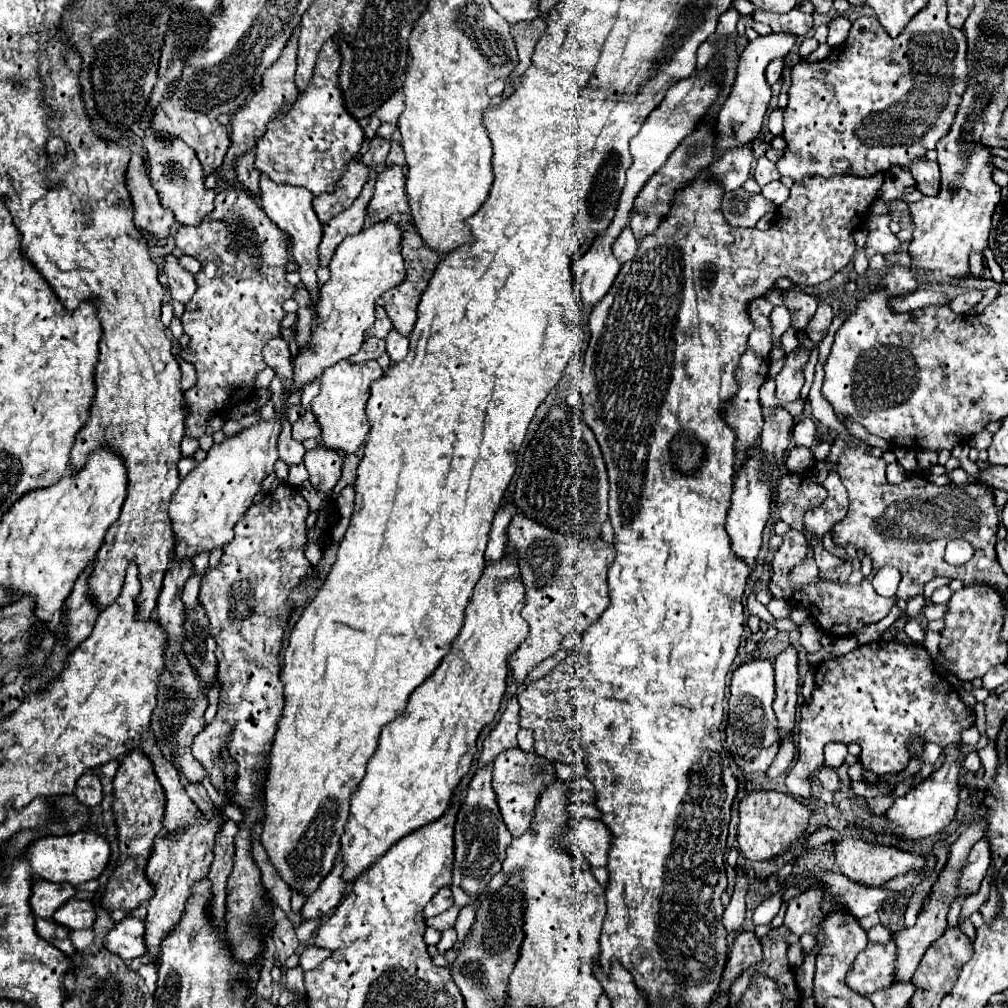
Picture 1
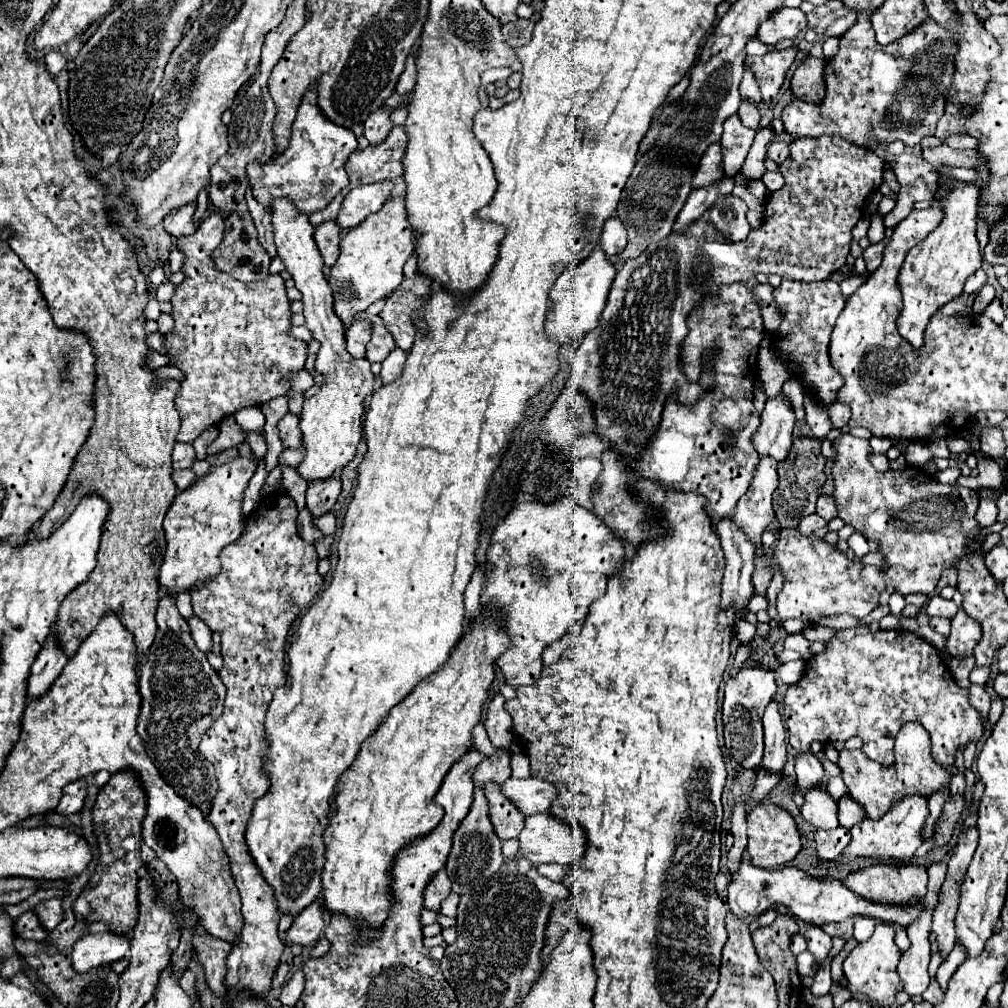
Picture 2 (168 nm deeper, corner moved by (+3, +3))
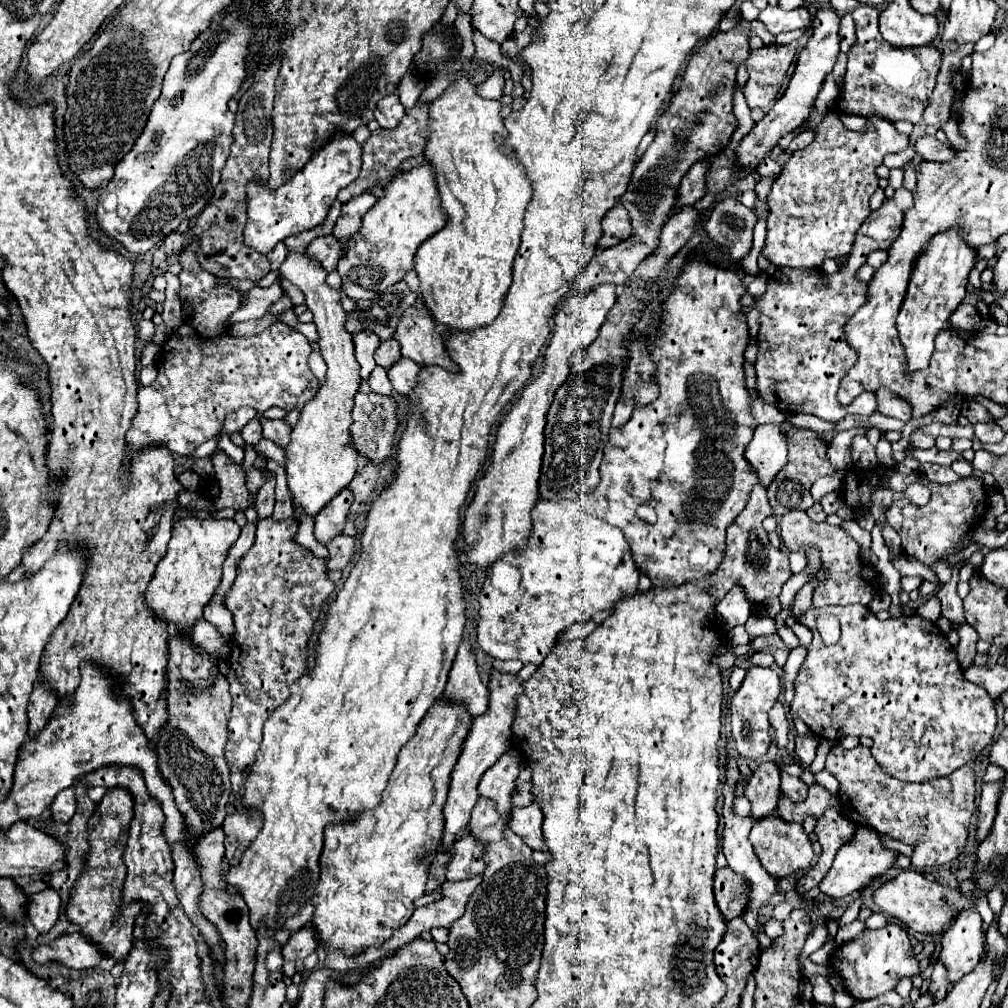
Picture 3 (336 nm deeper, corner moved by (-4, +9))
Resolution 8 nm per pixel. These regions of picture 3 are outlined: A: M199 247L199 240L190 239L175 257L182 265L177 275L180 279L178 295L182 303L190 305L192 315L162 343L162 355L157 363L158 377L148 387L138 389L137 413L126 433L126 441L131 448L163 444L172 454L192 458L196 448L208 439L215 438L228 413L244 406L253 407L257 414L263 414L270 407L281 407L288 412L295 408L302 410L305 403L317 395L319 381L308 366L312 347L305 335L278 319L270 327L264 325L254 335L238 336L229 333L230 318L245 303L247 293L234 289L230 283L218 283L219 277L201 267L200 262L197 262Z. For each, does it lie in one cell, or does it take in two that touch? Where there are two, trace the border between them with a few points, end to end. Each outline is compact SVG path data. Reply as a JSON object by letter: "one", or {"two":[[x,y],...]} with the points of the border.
{"A":"one"}

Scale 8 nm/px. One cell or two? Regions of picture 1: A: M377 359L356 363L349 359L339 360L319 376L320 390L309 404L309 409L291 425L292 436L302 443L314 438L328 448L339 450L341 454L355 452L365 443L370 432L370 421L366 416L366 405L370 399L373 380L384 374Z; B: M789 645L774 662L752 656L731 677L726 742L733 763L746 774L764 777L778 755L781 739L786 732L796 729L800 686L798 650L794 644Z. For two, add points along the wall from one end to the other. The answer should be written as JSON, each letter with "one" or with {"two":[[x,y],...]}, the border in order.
{"A":{"two":[[309,409],[315,416],[321,429],[321,442]]},"B":{"two":[[773,662],[775,683],[773,706],[781,738]]}}

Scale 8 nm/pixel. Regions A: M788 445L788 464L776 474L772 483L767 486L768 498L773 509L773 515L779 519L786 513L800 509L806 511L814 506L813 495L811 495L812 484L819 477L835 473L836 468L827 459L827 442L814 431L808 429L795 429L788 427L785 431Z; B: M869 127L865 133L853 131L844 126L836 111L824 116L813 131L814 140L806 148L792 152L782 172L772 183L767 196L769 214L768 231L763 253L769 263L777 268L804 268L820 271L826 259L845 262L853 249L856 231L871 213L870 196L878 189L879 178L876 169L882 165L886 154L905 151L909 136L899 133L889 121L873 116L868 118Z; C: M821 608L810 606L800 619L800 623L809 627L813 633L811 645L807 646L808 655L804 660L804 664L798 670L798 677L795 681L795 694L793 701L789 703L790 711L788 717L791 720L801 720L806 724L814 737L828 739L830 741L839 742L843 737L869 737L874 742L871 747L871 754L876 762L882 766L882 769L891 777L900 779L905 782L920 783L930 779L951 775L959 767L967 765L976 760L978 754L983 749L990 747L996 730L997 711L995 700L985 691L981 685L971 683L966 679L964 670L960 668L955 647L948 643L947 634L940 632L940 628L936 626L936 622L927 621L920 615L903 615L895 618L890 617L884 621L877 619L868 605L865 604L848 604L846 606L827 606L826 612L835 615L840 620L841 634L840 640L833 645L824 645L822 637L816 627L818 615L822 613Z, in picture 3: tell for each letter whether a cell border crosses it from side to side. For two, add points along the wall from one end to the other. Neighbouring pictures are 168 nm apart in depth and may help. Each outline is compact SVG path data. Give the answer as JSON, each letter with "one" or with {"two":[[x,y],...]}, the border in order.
{"A":"one","B":"one","C":"one"}

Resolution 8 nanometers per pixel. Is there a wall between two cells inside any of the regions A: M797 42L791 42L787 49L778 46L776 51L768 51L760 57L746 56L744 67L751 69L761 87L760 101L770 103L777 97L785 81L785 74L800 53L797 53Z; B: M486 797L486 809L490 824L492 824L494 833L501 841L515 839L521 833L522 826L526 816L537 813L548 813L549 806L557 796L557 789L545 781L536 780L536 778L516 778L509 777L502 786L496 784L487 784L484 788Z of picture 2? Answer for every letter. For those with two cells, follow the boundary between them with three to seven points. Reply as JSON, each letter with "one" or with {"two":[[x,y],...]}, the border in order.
{"A":"one","B":{"two":[[501,786],[501,793],[525,816]]}}

